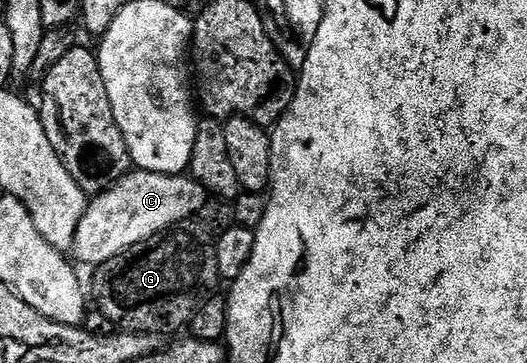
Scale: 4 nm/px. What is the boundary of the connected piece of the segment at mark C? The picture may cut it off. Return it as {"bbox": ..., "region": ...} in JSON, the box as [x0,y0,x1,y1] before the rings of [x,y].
{"bbox":[73,171,203,267],"region":[[[131,171],[87,204],[76,231],[73,256],[78,256],[89,267],[103,265],[136,243],[147,241],[152,235],[193,218],[203,200],[202,186],[189,176]]]}

